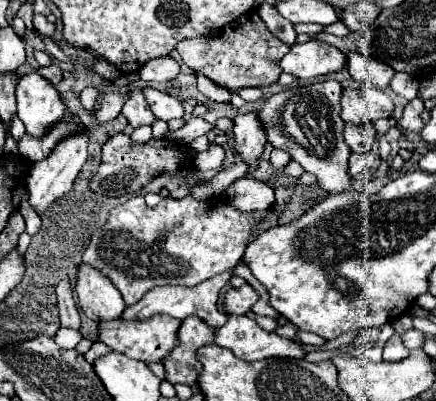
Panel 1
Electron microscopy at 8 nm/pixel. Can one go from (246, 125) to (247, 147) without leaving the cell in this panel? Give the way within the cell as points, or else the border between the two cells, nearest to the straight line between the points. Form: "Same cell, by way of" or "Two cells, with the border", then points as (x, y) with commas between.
Same cell, by way of (248, 146)

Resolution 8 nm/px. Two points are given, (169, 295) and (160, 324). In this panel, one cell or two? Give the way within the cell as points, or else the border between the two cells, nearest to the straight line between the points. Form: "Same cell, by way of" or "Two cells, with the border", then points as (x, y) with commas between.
Two cells, with the border (120, 319), (123, 321), (144, 321), (148, 320), (148, 318), (153, 318), (156, 314), (167, 314), (181, 321)

